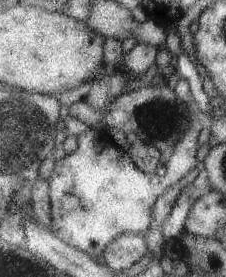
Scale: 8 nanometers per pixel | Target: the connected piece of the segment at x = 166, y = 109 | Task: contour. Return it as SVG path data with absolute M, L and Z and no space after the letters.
M146 84L136 90L130 90L118 97L118 100L110 103L110 106L102 110L94 110L86 99L73 103L69 112L71 116L88 124L88 126L98 126L100 122L111 127L115 127L124 133L129 131L136 133L138 140L147 142L160 148L165 154L169 155L174 151L176 142L184 136L185 125L184 104L179 102L175 90L168 86L158 86Z

